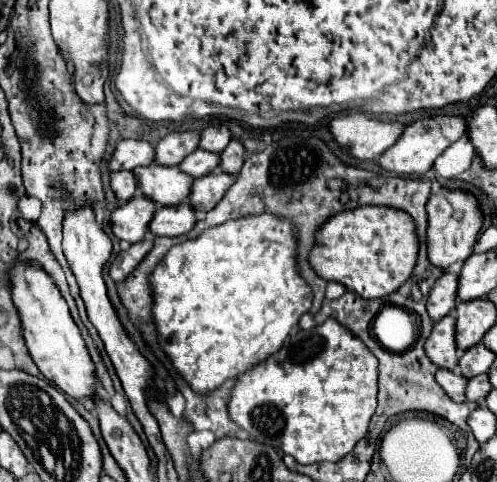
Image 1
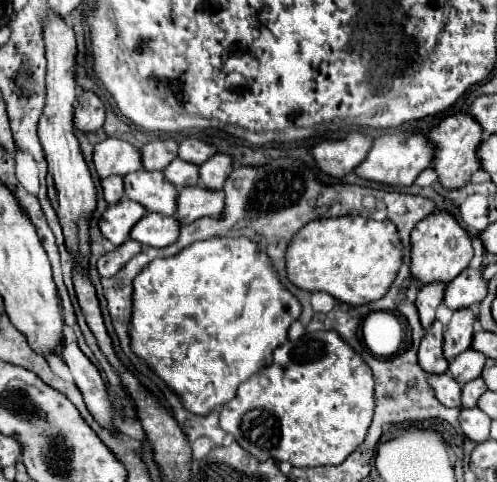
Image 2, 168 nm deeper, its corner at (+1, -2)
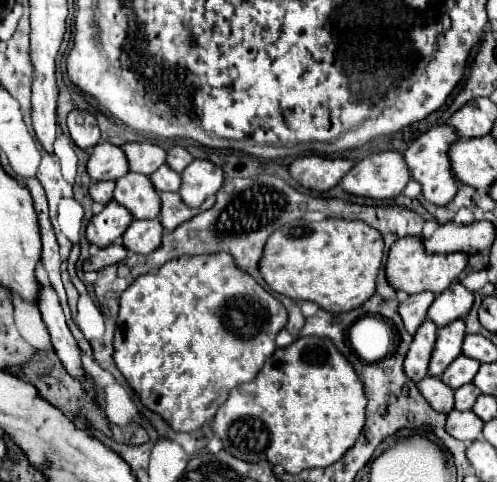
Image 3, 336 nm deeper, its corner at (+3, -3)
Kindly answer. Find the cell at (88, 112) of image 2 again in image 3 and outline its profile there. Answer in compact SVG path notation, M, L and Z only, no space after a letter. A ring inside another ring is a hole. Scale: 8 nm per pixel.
M79 109L71 111L67 117L67 129L73 143L85 151L91 151L101 141L101 133L95 123L95 117L87 111L79 111Z

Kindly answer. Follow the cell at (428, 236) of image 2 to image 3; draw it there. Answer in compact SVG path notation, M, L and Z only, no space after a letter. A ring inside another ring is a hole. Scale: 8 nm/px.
M405 237L405 239L399 239L397 243L393 243L393 247L389 249L387 265L385 265L385 275L387 275L387 283L395 291L405 291L409 295L431 291L431 293L439 295L457 279L457 275L465 269L465 265L467 265L467 255L465 253L427 255L425 249L423 249L421 239Z

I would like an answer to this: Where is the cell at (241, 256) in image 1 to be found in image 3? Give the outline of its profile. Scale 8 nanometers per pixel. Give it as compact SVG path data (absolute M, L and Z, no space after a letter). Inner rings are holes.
M215 253L215 255L183 255L179 259L173 259L169 263L165 263L159 271L155 273L147 273L135 279L133 285L129 285L119 301L119 317L117 317L117 327L115 327L115 339L113 339L113 361L117 365L117 369L121 371L121 375L127 379L129 387L137 393L139 401L151 409L153 413L161 415L173 431L179 433L191 433L199 427L203 427L203 423L207 423L209 419L215 417L217 409L227 401L229 391L241 383L249 383L259 369L263 367L263 363L269 359L269 355L273 355L275 347L275 337L277 333L285 327L287 323L287 311L285 307L271 295L267 293L255 279L251 279L247 273L243 273L239 267L235 267L233 259L229 253Z

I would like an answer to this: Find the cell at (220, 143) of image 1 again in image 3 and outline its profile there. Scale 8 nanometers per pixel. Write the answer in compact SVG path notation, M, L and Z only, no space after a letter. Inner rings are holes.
M175 145L173 149L169 149L167 151L167 165L173 169L173 171L177 171L177 173L181 173L189 163L193 161L193 157L191 157L191 153L187 151L187 149L183 149L183 147L179 147L179 145Z

